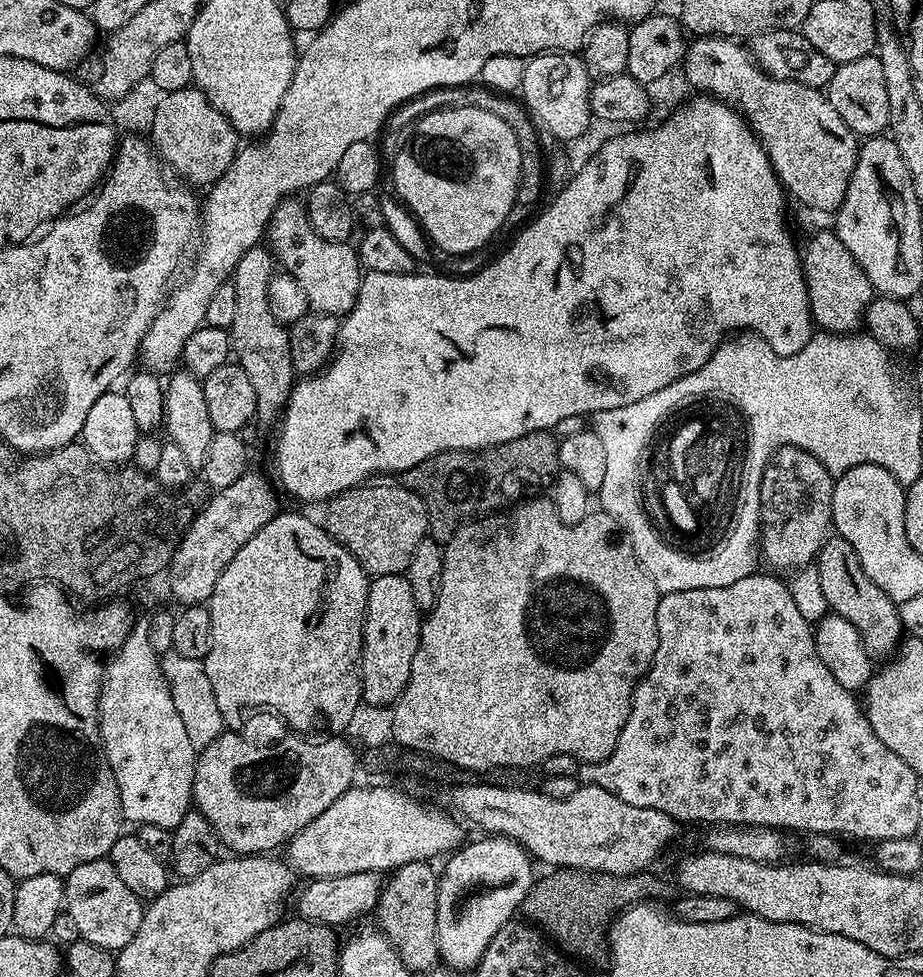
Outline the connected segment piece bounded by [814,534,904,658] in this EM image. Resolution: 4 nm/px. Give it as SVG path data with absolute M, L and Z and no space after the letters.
M835 534L829 535L816 556L814 567L818 570L822 594L826 594L829 609L854 625L854 630L858 630L862 638L866 654L873 658L888 655L891 657L897 651L904 632L904 624L900 621L900 609L896 601L890 599L882 590L878 590L874 582L870 582L850 542Z

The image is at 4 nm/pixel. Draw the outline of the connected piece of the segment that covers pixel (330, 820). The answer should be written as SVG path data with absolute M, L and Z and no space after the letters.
M360 787L349 788L342 798L338 798L338 802L326 806L326 810L322 810L310 826L288 841L287 863L301 877L319 878L363 872L388 874L403 864L419 860L432 862L435 856L443 857L461 847L465 837L460 829L461 821L455 815L447 816L442 809L431 808L396 788Z

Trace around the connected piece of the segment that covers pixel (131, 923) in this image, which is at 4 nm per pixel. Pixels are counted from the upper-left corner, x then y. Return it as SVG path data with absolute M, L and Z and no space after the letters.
M95 860L78 866L64 880L64 907L66 916L72 919L79 939L94 942L94 946L107 948L116 954L125 948L138 934L138 926L144 917L145 905L122 883L114 866L107 860Z

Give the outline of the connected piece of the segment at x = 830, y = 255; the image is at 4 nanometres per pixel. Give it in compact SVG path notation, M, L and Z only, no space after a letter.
M835 231L816 232L808 240L808 245L802 248L802 263L804 265L804 281L808 291L808 301L812 311L812 319L817 329L833 334L852 334L863 325L864 312L874 299L874 289L870 278L858 266L854 254L842 246L842 238L836 236Z

